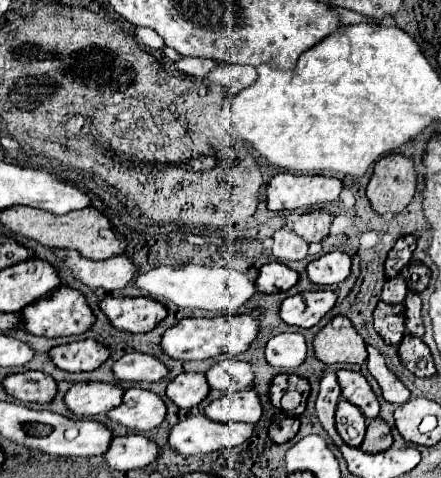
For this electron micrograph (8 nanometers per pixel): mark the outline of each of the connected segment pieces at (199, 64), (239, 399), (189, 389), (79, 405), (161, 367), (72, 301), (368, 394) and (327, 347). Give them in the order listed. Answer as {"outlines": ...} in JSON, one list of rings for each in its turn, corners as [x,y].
{"outlines":[[[[183,57],[181,61],[175,63],[179,71],[187,73],[187,75],[193,75],[193,77],[207,77],[209,71],[213,71],[219,63],[217,61],[211,61],[211,59],[197,59],[197,57]]],[[[255,389],[223,395],[215,399],[211,405],[207,405],[205,415],[213,421],[223,421],[223,423],[233,423],[233,421],[243,421],[243,423],[257,423],[261,419],[261,399]]],[[[181,373],[167,385],[167,397],[183,409],[199,405],[209,395],[209,385],[203,373]]],[[[75,383],[65,395],[65,403],[79,417],[93,417],[117,407],[123,393],[125,389],[115,383]]],[[[145,353],[123,355],[115,365],[113,373],[119,381],[161,381],[169,369],[163,361]]],[[[59,287],[49,295],[47,299],[41,299],[21,311],[23,317],[23,329],[33,335],[45,335],[45,337],[69,337],[77,333],[85,333],[93,327],[95,315],[87,303],[87,297],[71,287]]],[[[349,369],[337,371],[337,377],[339,377],[343,399],[347,399],[355,407],[359,407],[367,419],[375,419],[379,415],[379,403],[377,403],[375,393],[371,391],[367,379],[361,373],[355,373]]],[[[343,317],[343,327],[335,331],[331,323],[327,323],[313,341],[315,355],[325,365],[335,363],[365,363],[367,347],[363,337],[355,331],[351,321]]]]}

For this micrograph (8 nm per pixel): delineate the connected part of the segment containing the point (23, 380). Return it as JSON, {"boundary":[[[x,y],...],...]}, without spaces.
{"boundary":[[[25,371],[9,375],[3,381],[3,387],[9,395],[23,403],[51,403],[57,393],[57,383],[51,375],[43,371]]]}

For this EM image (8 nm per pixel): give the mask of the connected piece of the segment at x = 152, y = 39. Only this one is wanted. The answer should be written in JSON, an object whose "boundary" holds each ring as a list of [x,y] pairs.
{"boundary":[[[135,29],[135,37],[149,49],[163,49],[165,41],[151,29]]]}

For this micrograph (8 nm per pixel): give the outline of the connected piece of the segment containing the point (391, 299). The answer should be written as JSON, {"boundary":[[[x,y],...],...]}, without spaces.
{"boundary":[[[401,275],[391,277],[391,279],[387,279],[387,283],[383,287],[381,301],[385,301],[385,303],[403,303],[407,291],[409,291],[407,283],[405,283],[405,279]]]}

